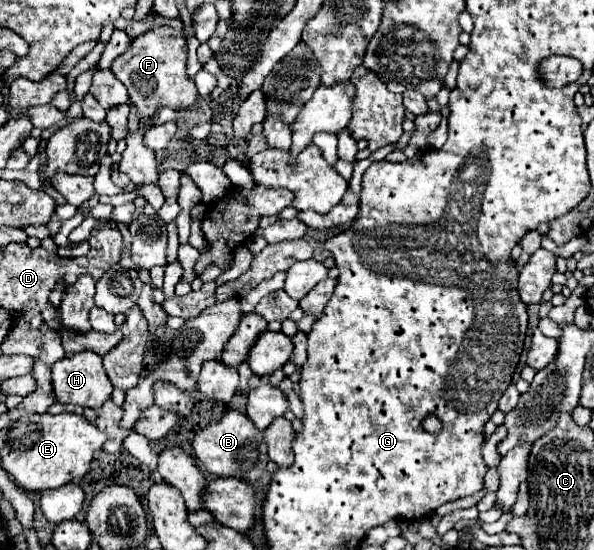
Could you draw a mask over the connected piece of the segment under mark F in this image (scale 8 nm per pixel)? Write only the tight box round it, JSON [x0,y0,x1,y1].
[112,25,196,117]

